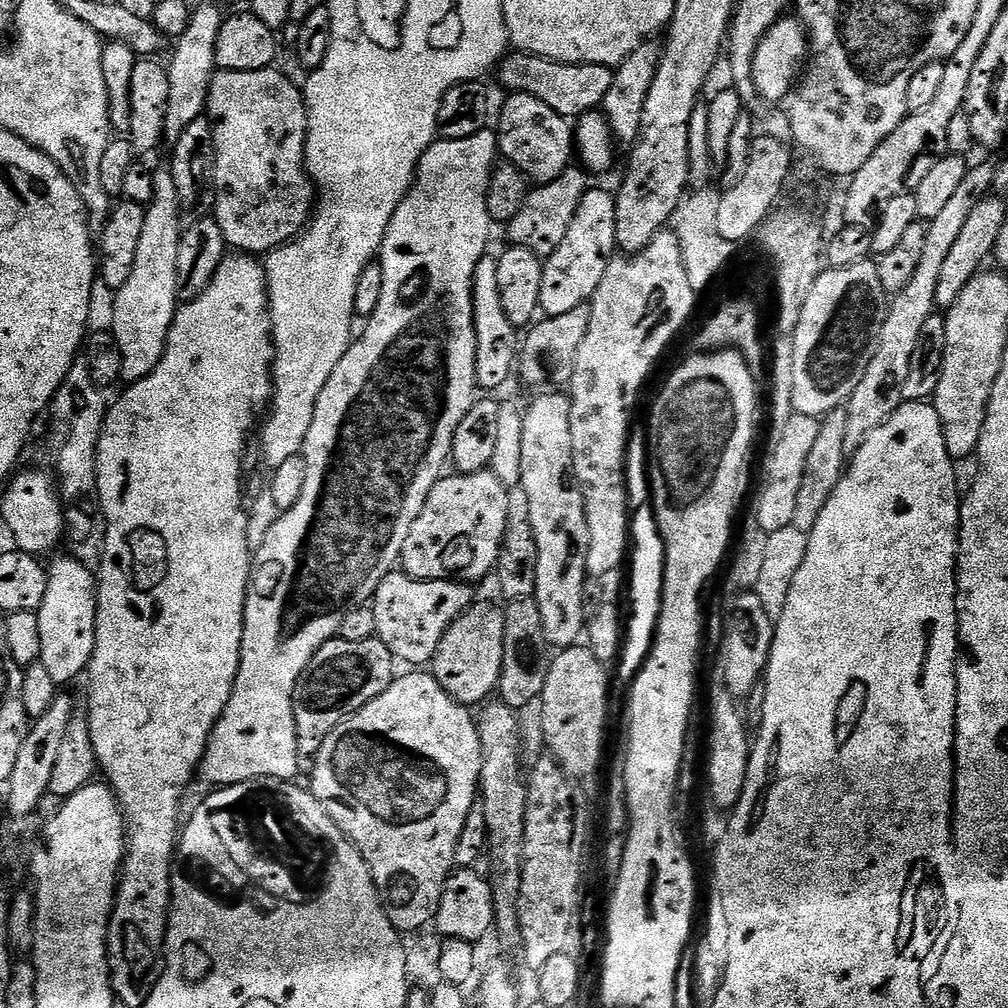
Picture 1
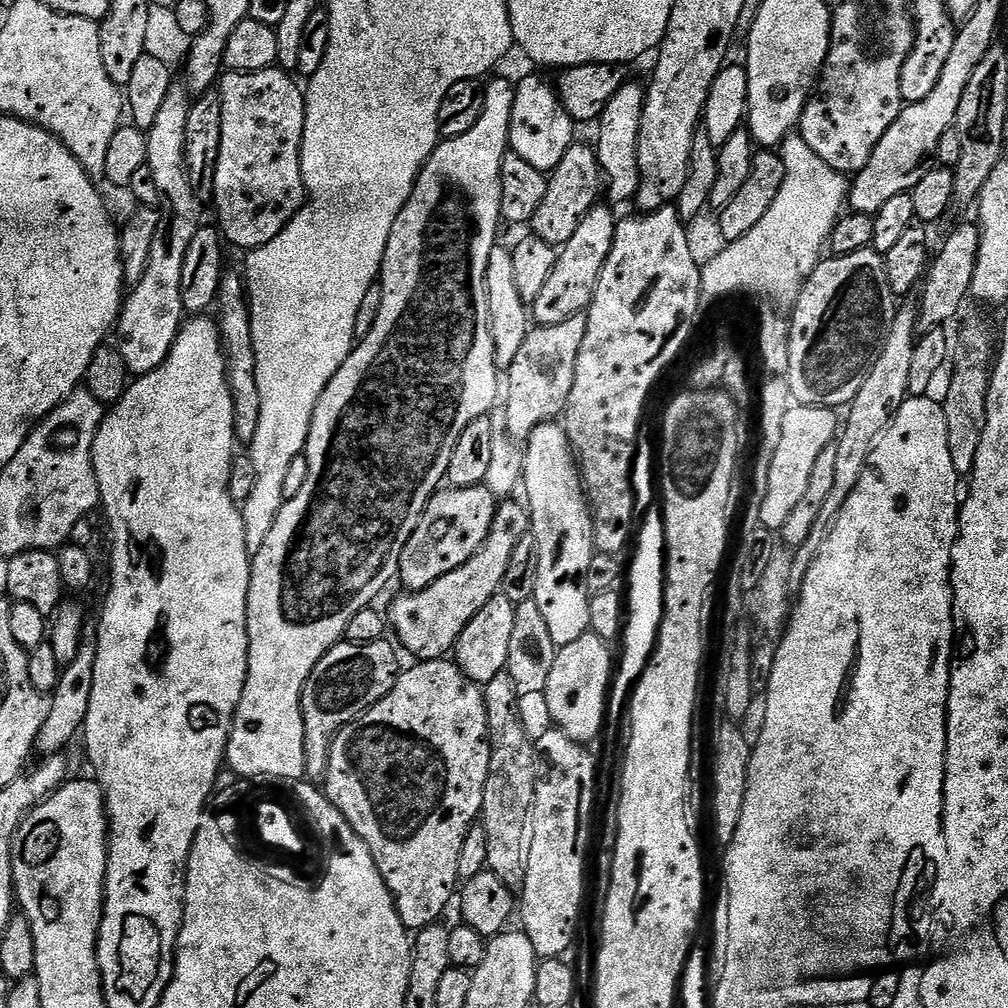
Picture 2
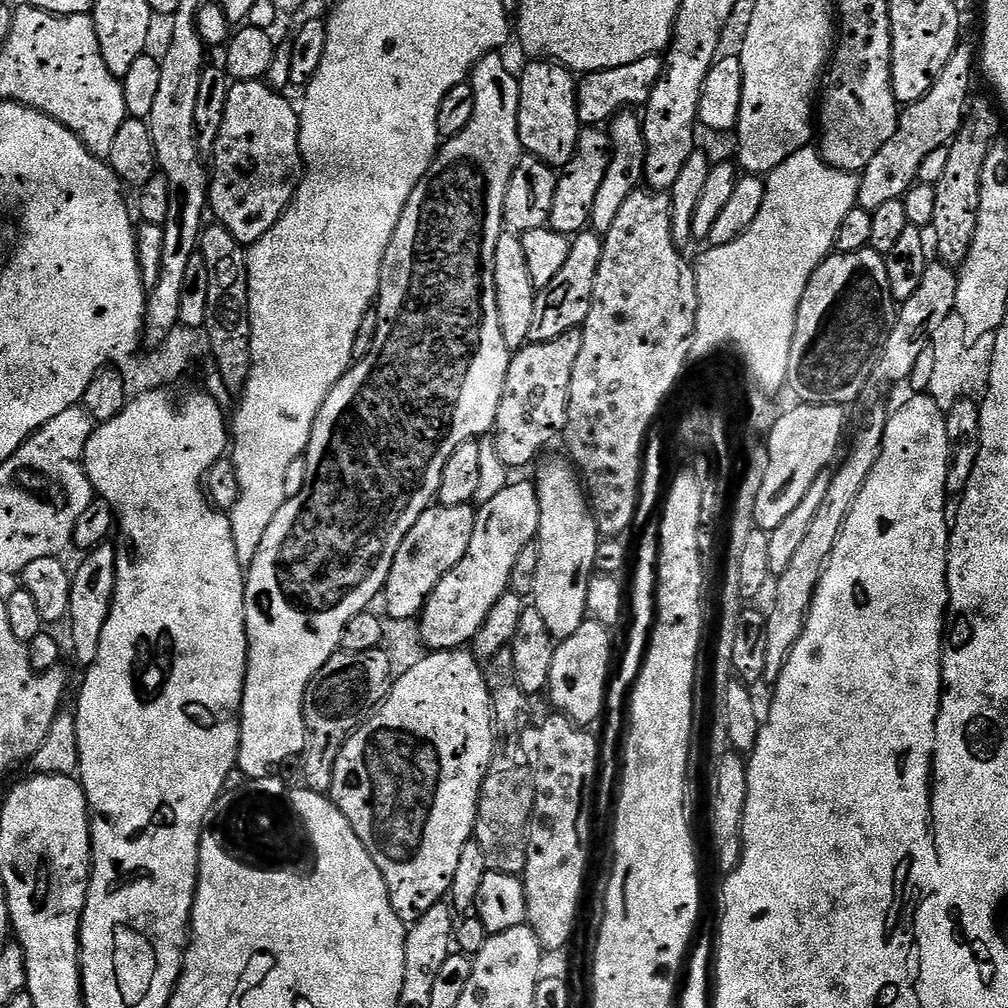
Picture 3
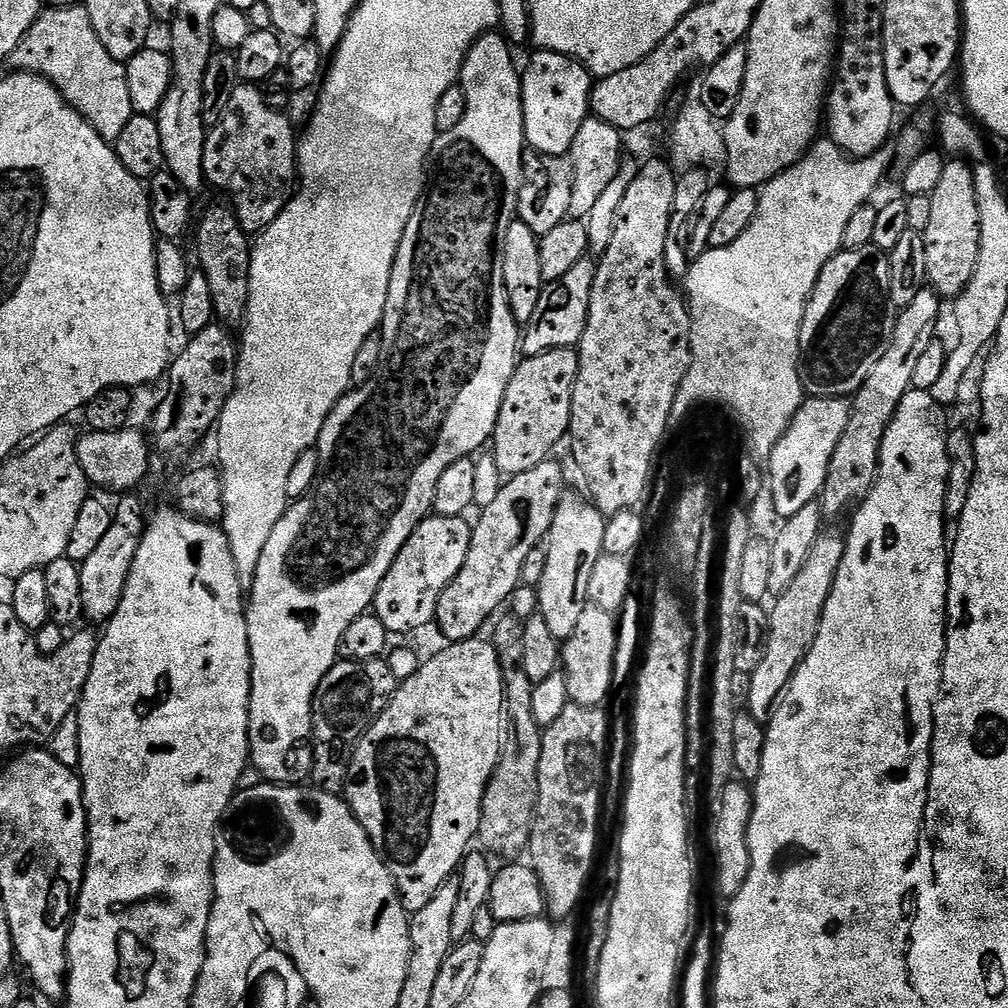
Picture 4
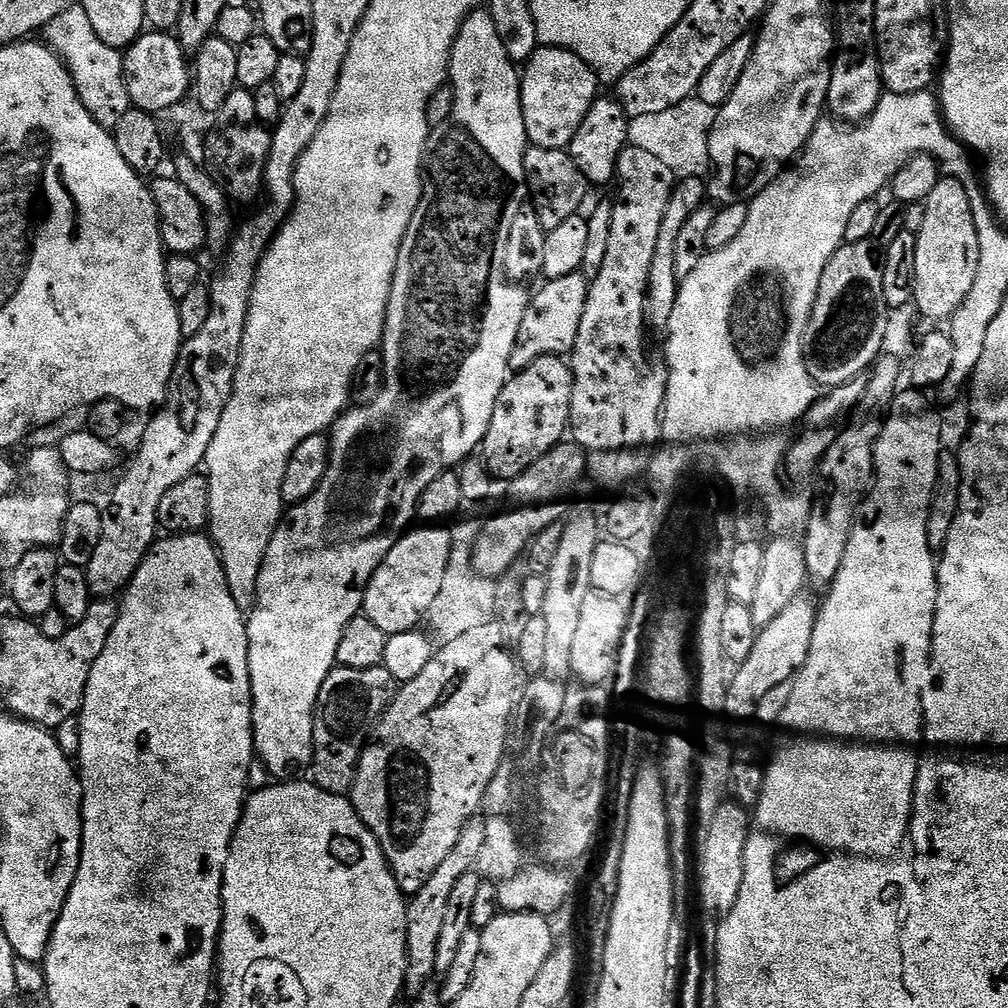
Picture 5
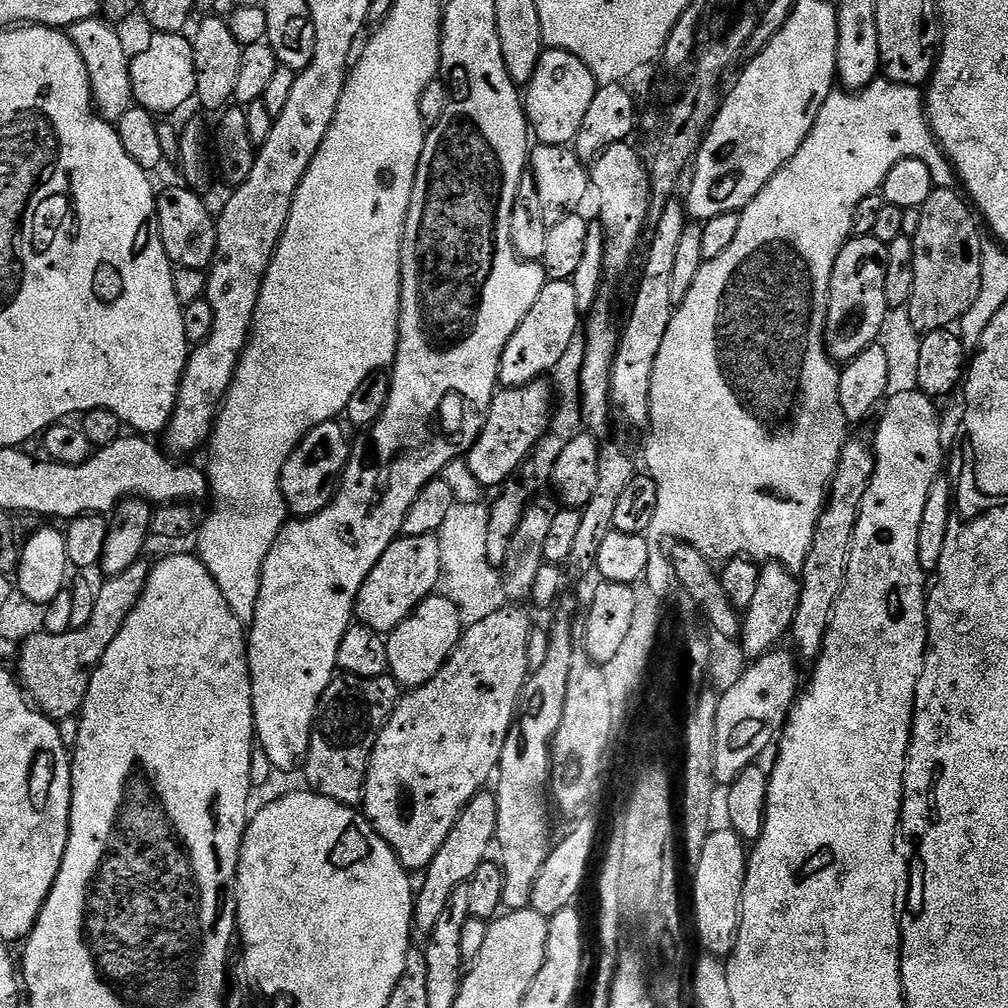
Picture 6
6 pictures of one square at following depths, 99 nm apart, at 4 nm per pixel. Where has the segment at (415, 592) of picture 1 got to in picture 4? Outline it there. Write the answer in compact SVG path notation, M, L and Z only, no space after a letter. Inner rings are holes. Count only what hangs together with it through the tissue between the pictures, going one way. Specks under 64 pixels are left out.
M543 460L534 470L501 483L498 498L479 513L480 521L475 521L466 562L438 598L435 622L449 642L473 639L479 633L476 631L511 601L514 589L521 587L522 562L547 537L554 510L566 492L564 472L554 461Z

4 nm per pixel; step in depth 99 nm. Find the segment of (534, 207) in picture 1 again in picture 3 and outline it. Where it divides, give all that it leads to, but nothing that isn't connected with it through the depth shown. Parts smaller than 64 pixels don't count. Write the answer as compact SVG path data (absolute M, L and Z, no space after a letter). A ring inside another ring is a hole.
M588 126L581 131L576 143L576 153L566 165L565 172L568 173L560 176L560 186L554 198L554 210L548 219L548 224L555 232L561 232L562 235L572 238L591 225L594 198L598 198L598 190L602 190L611 154L612 138L603 127Z

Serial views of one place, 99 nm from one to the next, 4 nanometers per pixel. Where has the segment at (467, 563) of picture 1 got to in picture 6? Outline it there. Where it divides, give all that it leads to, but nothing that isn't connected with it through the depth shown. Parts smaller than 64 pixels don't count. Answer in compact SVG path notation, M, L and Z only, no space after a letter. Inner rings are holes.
M401 535L378 558L378 566L370 570L362 590L358 590L355 619L375 632L390 634L423 600L437 591L442 570L441 551L435 535Z

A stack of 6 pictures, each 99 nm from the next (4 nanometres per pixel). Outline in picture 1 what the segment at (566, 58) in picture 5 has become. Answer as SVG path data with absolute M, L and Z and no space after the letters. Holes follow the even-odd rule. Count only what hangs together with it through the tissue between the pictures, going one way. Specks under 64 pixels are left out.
M513 92L505 99L504 109L500 112L498 152L507 163L515 164L529 181L537 185L549 184L573 163L573 125L569 117L558 114L558 110L550 110L546 102L530 94Z

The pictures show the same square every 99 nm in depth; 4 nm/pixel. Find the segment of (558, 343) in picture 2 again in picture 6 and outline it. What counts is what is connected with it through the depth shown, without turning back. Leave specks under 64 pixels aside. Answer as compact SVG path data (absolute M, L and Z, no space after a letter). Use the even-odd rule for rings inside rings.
M539 378L517 388L501 387L492 397L480 436L466 457L481 489L496 490L503 486L518 469L525 467L524 459L547 434L552 424L552 388L547 382Z

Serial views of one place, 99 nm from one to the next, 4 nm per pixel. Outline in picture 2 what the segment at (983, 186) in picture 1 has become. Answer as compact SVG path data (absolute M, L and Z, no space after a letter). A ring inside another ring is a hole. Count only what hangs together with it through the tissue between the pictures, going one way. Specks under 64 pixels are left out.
M897 307L896 317L890 326L890 330L884 339L882 350L866 378L862 382L862 390L852 400L848 417L843 417L842 427L838 432L838 439L835 441L838 450L836 473L834 473L834 487L826 502L822 505L822 514L818 514L818 522L814 522L814 530L810 530L810 538L802 547L795 549L791 557L791 568L789 570L789 585L799 586L803 584L814 558L820 553L820 548L826 542L828 531L832 529L832 523L836 521L836 515L842 510L846 498L858 486L862 474L868 469L868 459L872 449L880 435L888 428L888 424L896 417L905 400L909 399L908 383L910 382L910 362L914 362L914 350L918 333L916 330L917 309Z

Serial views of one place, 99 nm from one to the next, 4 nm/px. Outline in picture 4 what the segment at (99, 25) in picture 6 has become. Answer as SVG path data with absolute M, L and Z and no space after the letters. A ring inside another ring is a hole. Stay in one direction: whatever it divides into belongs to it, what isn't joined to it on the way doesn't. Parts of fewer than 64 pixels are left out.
M76 3L69 8L53 8L51 6L45 7L41 11L40 16L26 34L22 38L22 42L18 42L18 46L14 50L14 54L10 57L11 67L18 72L35 72L38 76L45 76L50 83L62 94L62 98L70 107L82 117L86 123L89 124L102 137L102 139L109 142L115 142L118 134L122 134L122 129L126 127L126 122L130 122L130 118L134 115L132 111L132 103L130 102L130 85L126 83L126 67L121 61L110 58L110 54L106 51L106 46L102 46L102 42L98 42L98 34L94 34L94 22L90 22L90 14L85 10L83 3Z

